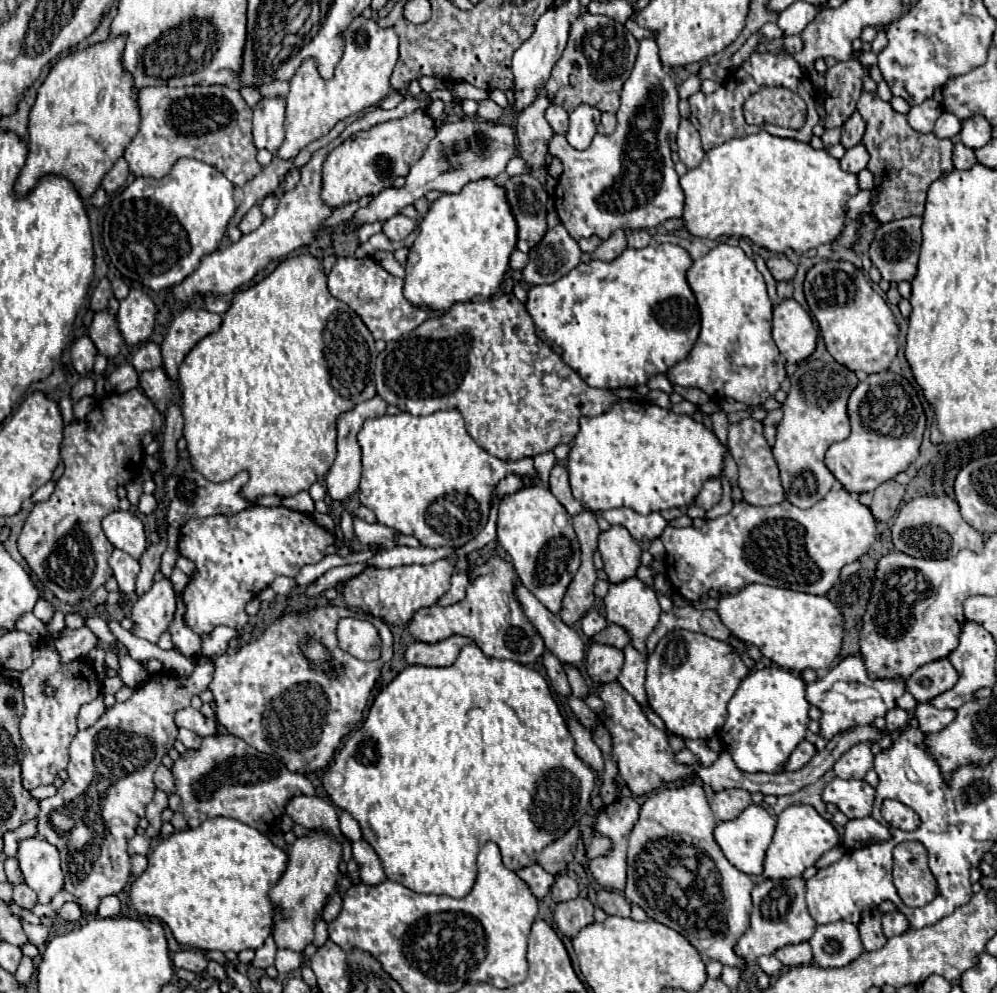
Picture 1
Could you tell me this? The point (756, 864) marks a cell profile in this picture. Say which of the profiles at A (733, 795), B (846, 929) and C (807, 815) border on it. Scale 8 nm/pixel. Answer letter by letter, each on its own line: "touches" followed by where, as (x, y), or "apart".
A: touches (737, 816)
B: apart
C: touches (768, 846)

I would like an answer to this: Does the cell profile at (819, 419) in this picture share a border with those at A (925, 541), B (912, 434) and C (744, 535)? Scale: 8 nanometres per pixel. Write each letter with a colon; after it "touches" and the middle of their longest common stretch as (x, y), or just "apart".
A: apart
B: touches (843, 438)
C: touches (813, 504)

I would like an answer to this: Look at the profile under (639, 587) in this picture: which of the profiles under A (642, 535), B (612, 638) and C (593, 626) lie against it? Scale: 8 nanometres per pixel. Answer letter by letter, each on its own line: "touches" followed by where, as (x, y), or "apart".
A: apart
B: touches (625, 628)
C: touches (606, 617)

